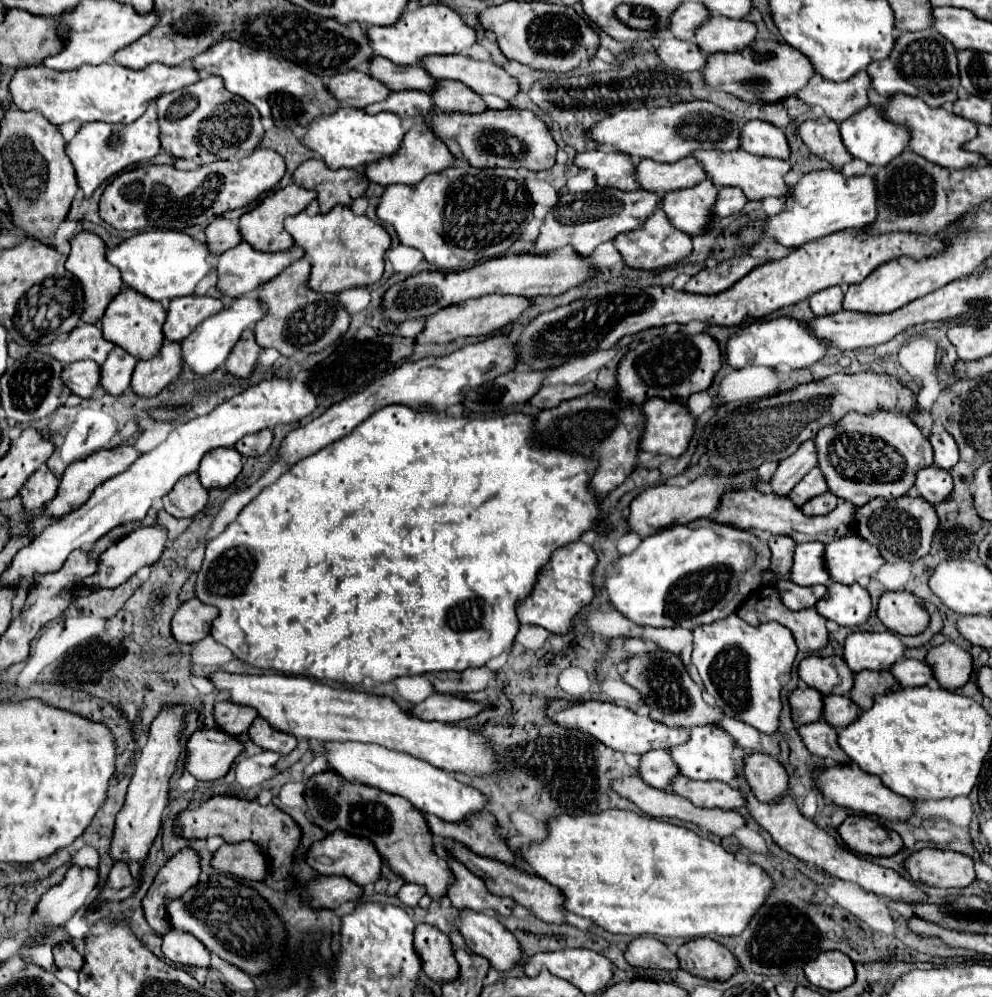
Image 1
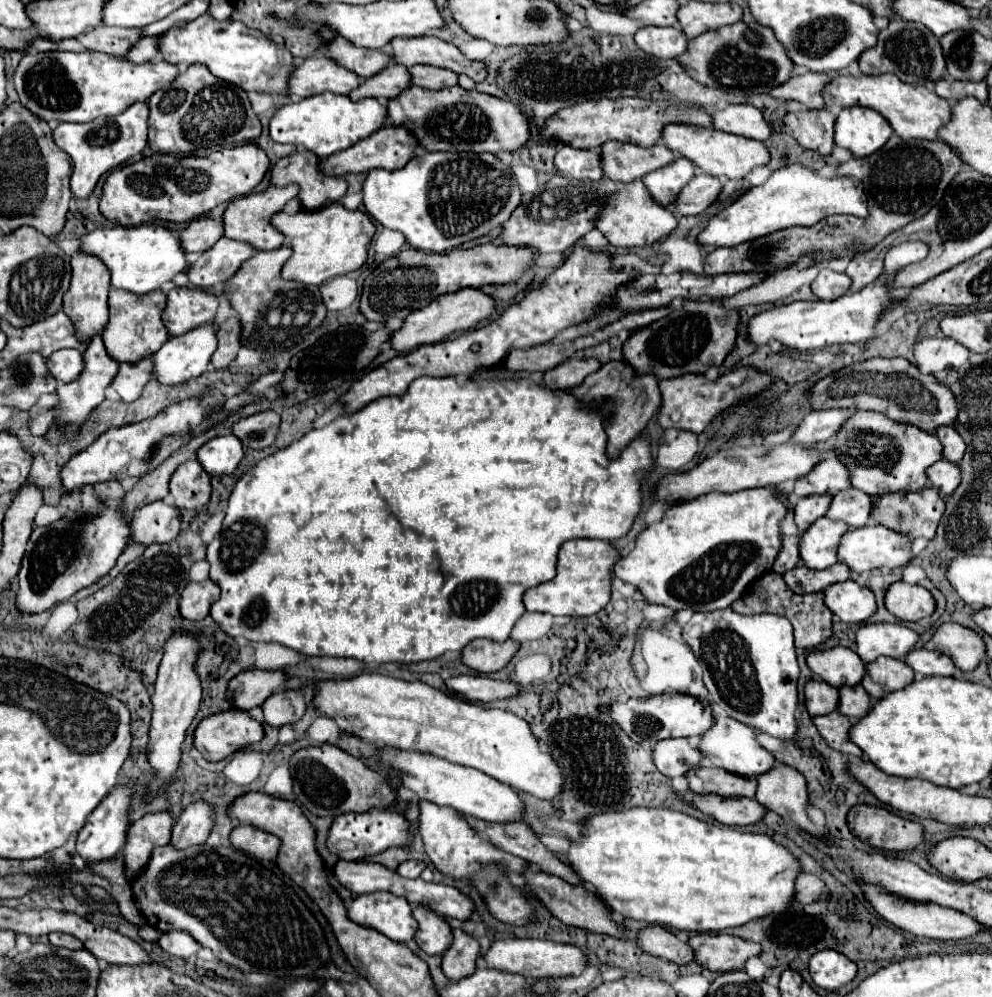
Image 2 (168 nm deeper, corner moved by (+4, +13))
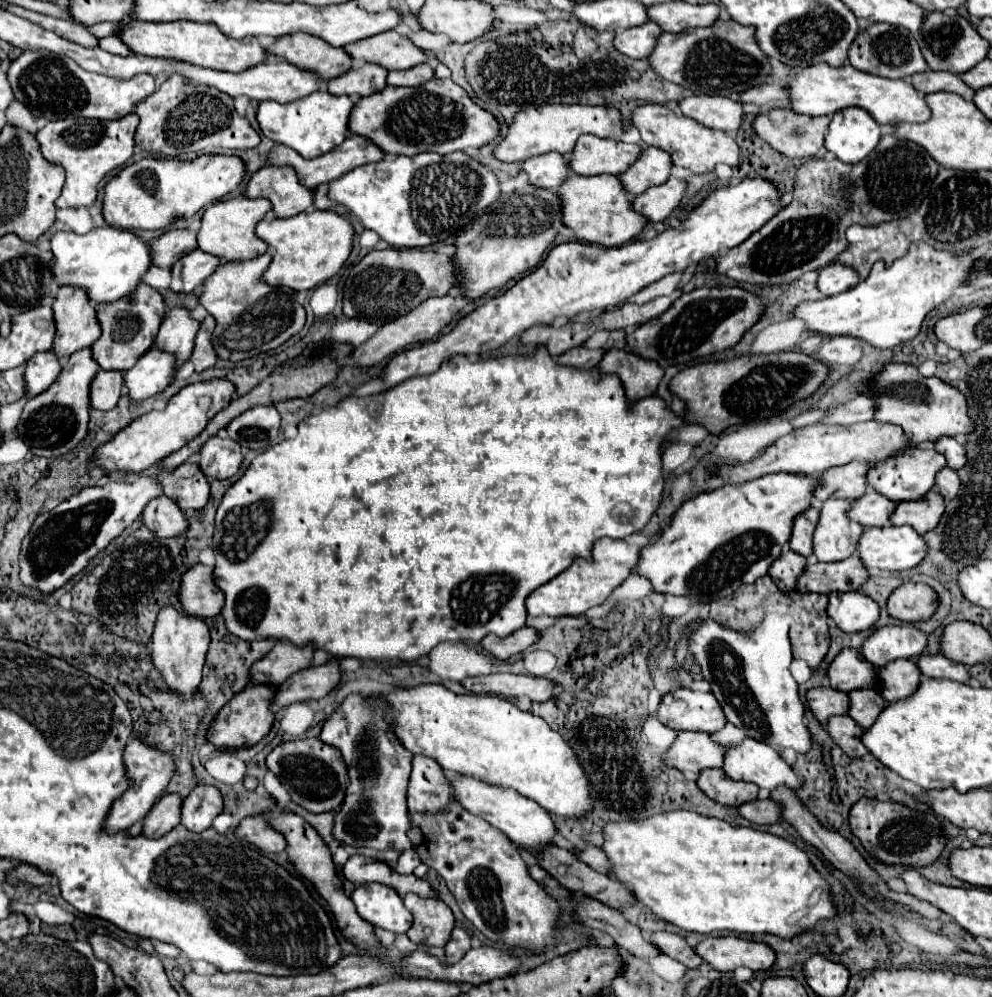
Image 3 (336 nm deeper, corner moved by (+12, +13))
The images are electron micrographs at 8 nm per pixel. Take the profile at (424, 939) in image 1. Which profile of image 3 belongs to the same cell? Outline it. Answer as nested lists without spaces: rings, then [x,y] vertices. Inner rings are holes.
[[[405,895],[405,907],[413,915],[413,925],[407,937],[423,947],[443,947],[453,931],[453,913],[441,899],[421,899],[419,895]]]

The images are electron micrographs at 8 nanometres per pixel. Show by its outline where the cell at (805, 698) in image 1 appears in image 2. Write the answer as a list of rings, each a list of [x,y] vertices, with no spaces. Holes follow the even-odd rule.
[[[811,679],[805,685],[805,705],[811,717],[833,713],[839,707],[839,689],[821,679]]]

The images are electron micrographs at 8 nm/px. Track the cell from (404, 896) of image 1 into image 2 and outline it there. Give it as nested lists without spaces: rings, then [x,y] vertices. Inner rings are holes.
[[[409,859],[409,861],[403,861],[397,867],[397,873],[401,877],[407,877],[407,879],[417,879],[425,867],[427,867],[425,861],[421,861],[421,859]]]

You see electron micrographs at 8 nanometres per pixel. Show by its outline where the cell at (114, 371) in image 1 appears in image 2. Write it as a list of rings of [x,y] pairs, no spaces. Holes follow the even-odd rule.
[[[93,337],[89,341],[87,349],[83,351],[83,371],[81,371],[79,379],[71,381],[67,385],[59,385],[57,387],[57,409],[61,411],[61,415],[55,419],[55,423],[45,433],[45,439],[47,439],[49,445],[59,445],[59,443],[75,441],[75,437],[79,435],[79,429],[85,423],[85,419],[89,417],[89,413],[97,405],[101,405],[101,401],[105,399],[105,389],[109,387],[109,383],[117,375],[117,369],[119,369],[119,363],[113,361],[107,355],[101,337]]]

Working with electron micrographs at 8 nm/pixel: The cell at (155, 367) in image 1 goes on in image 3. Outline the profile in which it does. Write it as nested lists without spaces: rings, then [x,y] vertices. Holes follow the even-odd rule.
[[[99,369],[91,383],[91,407],[109,411],[117,405],[123,389],[123,373],[121,371],[103,371]]]

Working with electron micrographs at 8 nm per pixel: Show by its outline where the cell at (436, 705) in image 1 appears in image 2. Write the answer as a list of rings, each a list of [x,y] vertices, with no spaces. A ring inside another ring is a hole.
[[[457,675],[445,681],[447,689],[473,703],[489,703],[495,699],[509,699],[521,693],[515,681],[497,681],[487,675]]]

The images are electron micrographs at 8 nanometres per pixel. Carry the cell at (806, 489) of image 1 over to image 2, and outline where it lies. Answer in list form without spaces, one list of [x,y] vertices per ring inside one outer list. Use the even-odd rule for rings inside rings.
[[[837,455],[827,457],[821,461],[813,471],[801,479],[797,479],[793,493],[797,497],[809,497],[809,495],[835,495],[837,491],[851,487],[851,475],[849,469],[841,463]]]

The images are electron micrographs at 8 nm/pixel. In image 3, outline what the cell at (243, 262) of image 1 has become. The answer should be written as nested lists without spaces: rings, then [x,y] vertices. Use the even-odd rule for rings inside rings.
[[[195,249],[183,255],[173,265],[173,279],[171,279],[169,289],[175,293],[191,293],[219,267],[219,263],[221,259],[217,255],[205,253],[201,249]]]

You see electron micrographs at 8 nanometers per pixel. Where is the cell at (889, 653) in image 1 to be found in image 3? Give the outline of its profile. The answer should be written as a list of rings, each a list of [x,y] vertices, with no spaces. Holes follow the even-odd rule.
[[[889,625],[875,629],[863,643],[861,653],[863,657],[875,665],[883,667],[889,661],[899,657],[911,659],[923,653],[927,645],[927,635],[915,629],[913,625]]]

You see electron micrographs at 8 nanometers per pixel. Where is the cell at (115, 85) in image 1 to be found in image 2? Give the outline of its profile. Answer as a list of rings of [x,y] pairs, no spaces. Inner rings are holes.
[[[47,51],[27,53],[15,71],[15,91],[23,107],[45,121],[87,123],[101,115],[113,117],[137,101],[147,101],[165,83],[177,77],[177,67],[161,61],[157,65],[133,65],[97,51]]]

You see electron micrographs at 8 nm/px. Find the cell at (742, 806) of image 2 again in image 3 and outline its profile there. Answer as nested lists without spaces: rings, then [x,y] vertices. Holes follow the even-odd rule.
[[[771,799],[747,801],[747,803],[739,805],[737,811],[741,817],[745,817],[747,821],[751,821],[755,825],[771,825],[771,823],[777,823],[781,819],[779,805]]]

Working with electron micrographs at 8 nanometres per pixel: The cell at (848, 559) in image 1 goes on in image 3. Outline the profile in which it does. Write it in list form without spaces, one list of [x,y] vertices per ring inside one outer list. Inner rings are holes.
[[[901,525],[901,527],[867,527],[863,529],[859,541],[857,541],[857,549],[855,555],[861,559],[865,569],[877,567],[877,569],[887,569],[893,573],[901,573],[907,569],[913,569],[915,565],[919,565],[923,561],[927,553],[927,545],[923,541],[923,537],[919,533],[915,533],[913,527],[909,525]]]

